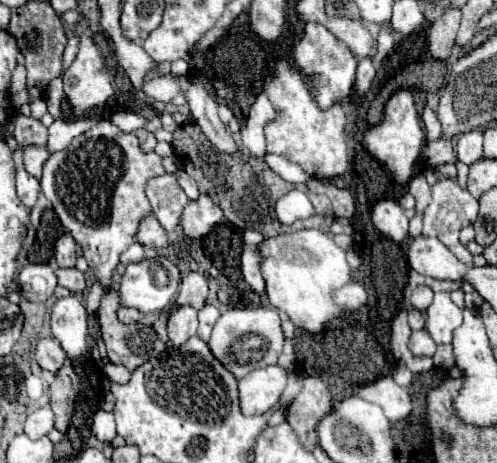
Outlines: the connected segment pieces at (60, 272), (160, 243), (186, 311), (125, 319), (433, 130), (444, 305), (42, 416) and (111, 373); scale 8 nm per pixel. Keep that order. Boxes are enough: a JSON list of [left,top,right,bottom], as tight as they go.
[[57,269,85,293],[137,215,169,249],[169,305,197,347],[119,307,143,323],[423,107,439,141],[427,291,463,343],[25,407,53,439],[103,363,131,383]]

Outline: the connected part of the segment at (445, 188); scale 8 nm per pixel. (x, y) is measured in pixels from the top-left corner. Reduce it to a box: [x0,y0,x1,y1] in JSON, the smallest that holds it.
[423,179,479,267]

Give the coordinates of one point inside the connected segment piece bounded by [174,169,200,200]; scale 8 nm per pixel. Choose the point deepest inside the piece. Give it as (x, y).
(188, 184)

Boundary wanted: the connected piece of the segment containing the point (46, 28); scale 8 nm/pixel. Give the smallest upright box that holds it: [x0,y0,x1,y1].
[7,1,67,97]

